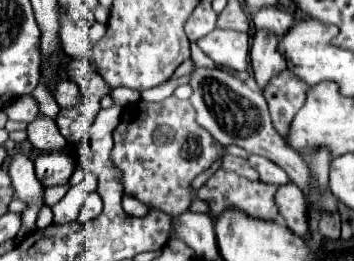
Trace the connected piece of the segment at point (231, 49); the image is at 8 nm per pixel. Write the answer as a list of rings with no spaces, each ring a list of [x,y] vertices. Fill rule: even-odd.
[[[215,28],[211,34],[201,38],[197,44],[215,64],[229,66],[241,72],[247,70],[249,34]]]

